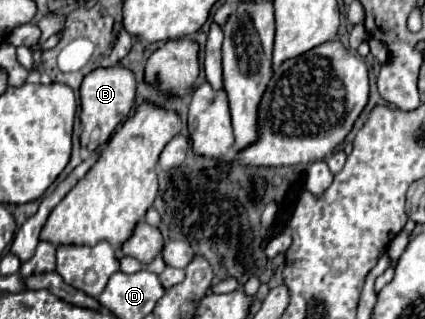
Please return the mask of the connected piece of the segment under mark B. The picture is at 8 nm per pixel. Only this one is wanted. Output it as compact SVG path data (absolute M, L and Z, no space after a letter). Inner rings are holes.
M111 66L97 68L83 78L81 84L81 146L89 152L103 146L115 128L131 114L135 106L135 76L129 68Z

